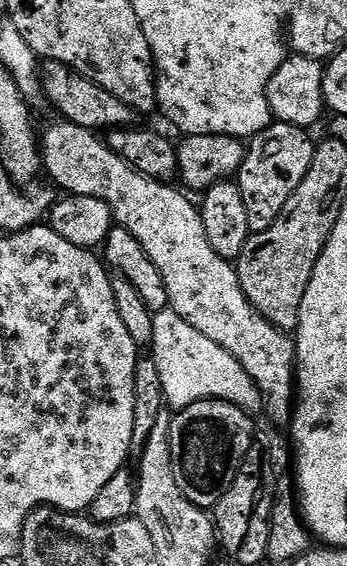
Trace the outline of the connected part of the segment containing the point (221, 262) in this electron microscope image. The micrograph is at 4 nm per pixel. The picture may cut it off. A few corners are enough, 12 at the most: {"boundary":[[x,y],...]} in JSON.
{"boundary":[[58,121],[45,174],[93,195],[160,269],[169,310],[240,361],[276,426],[296,343],[251,306],[202,212]]}

